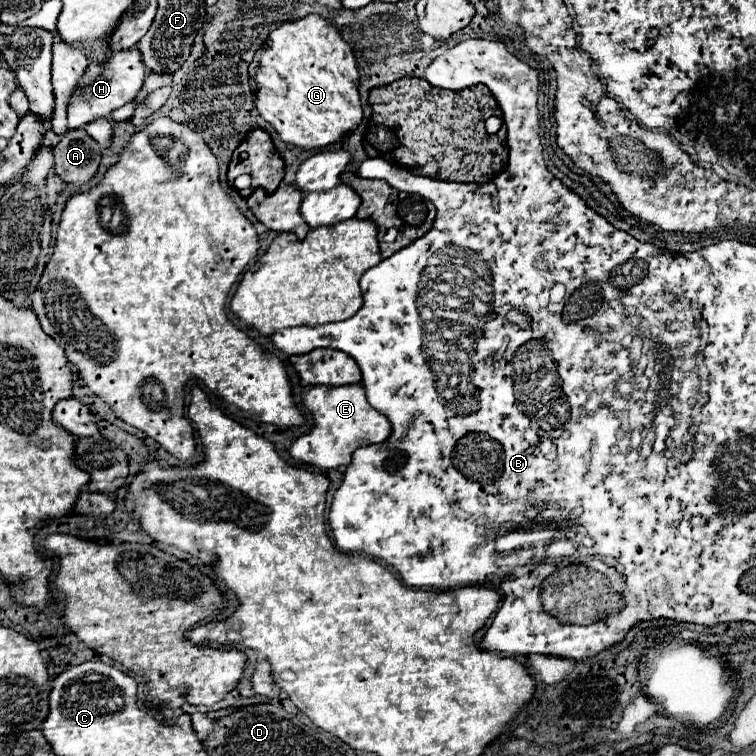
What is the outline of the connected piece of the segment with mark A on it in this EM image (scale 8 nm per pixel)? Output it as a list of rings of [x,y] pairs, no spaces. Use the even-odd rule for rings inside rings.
[[[75,129],[63,135],[63,139],[53,147],[53,155],[55,173],[63,181],[85,183],[99,167],[101,147],[85,129]]]

